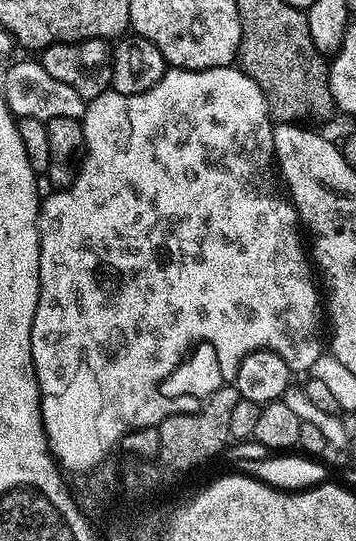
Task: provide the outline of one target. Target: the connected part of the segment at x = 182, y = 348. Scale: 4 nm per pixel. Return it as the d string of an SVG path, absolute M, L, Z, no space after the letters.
M168 67L162 79L144 93L122 95L109 91L87 102L82 124L86 151L80 174L69 189L49 192L49 197L45 196L40 203L40 294L33 323L36 337L72 337L72 329L80 329L80 317L116 317L116 325L124 325L120 333L124 333L124 337L148 337L148 345L156 345L156 357L164 361L164 373L172 373L172 377L164 381L164 413L170 415L174 415L172 409L181 409L183 413L198 412L201 402L218 391L221 385L235 382L239 364L259 349L276 352L293 374L309 371L322 353L322 297L316 294L316 285L312 282L314 269L305 242L304 245L300 242L302 226L296 209L278 184L272 138L274 122L268 116L268 104L258 83L254 83L254 79L246 76L239 67Z

